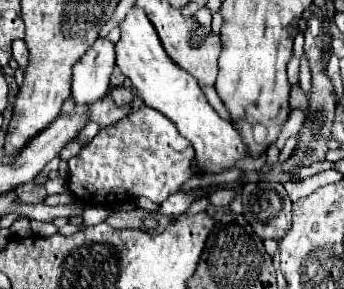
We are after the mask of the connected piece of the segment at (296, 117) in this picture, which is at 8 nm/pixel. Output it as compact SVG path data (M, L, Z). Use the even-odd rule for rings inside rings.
M294 108L292 112L290 112L290 117L288 118L288 122L284 124L284 128L282 128L282 134L278 136L278 140L276 140L276 146L282 150L284 148L284 144L286 144L286 140L290 138L290 136L294 136L294 134L298 134L298 130L300 130L300 126L302 126L302 120L305 118L304 110L300 110L300 108Z

